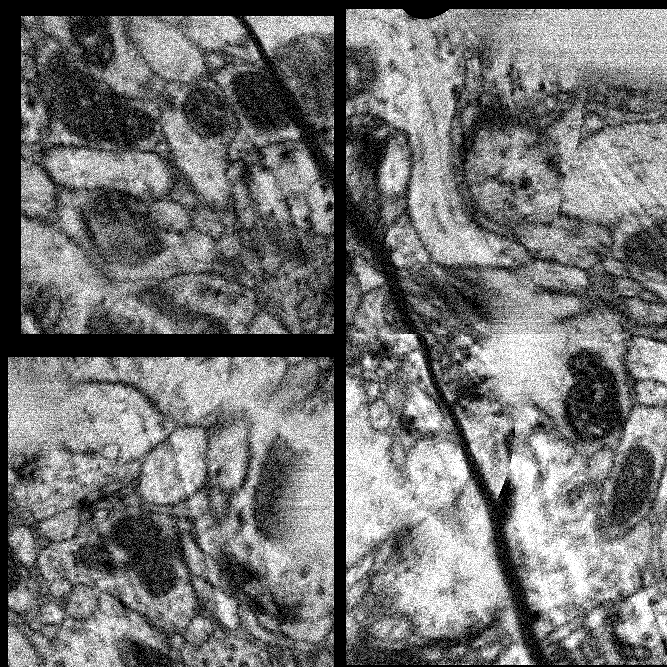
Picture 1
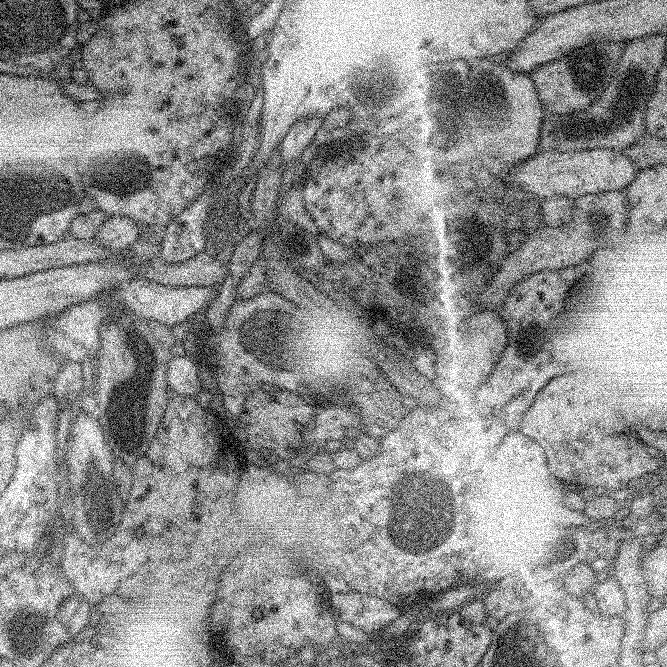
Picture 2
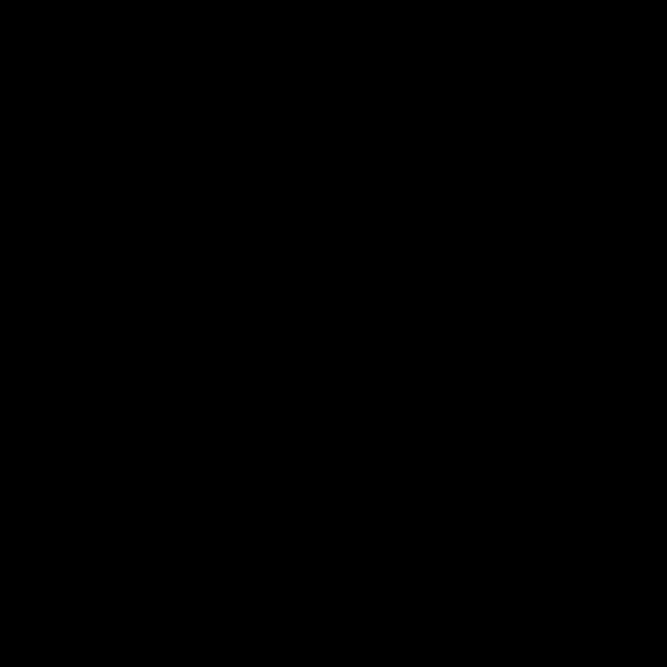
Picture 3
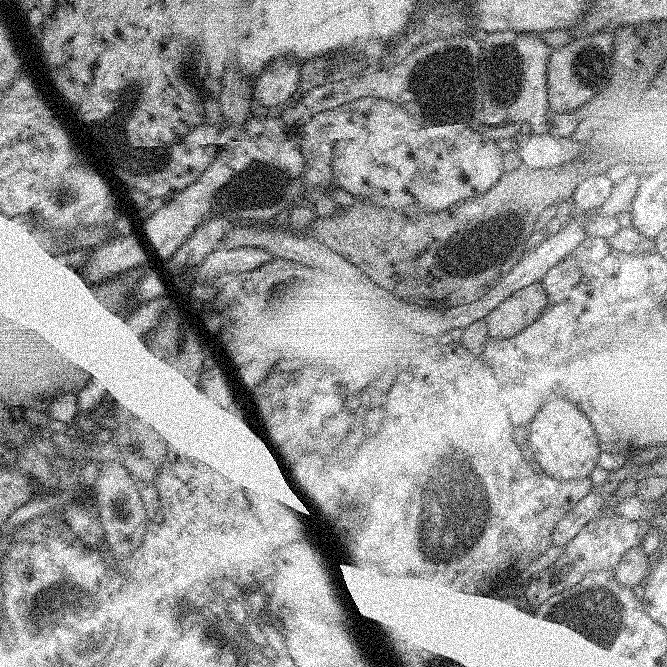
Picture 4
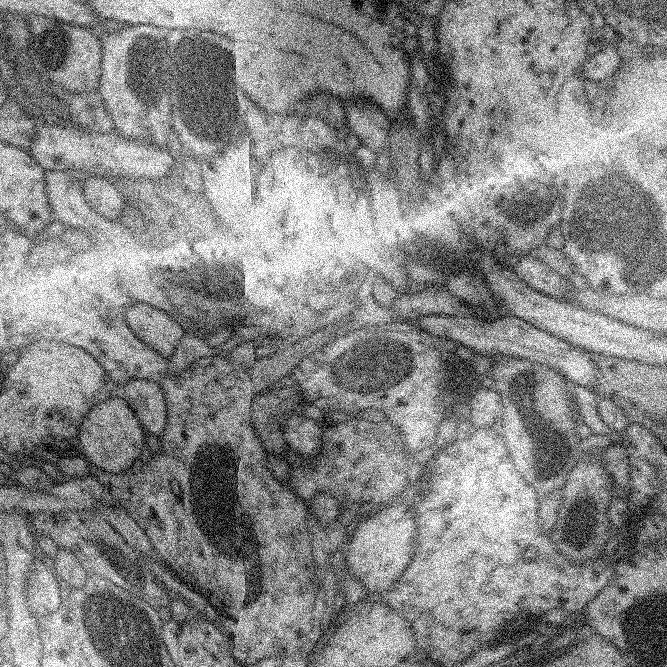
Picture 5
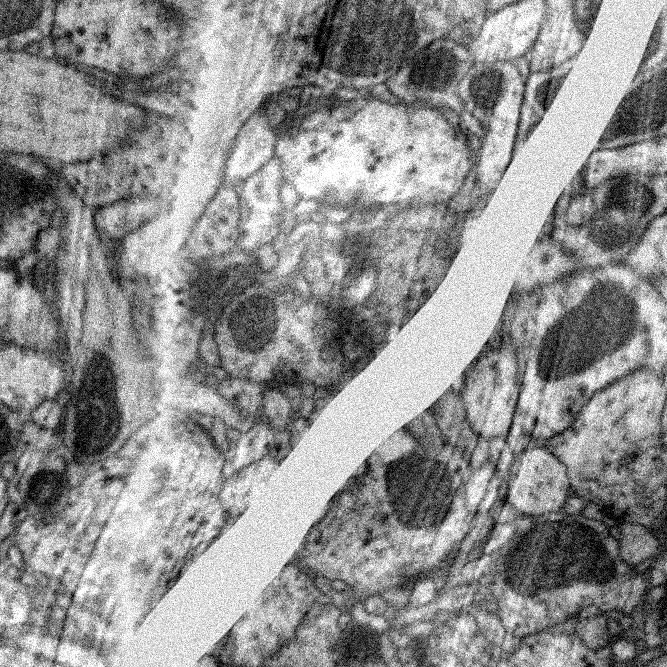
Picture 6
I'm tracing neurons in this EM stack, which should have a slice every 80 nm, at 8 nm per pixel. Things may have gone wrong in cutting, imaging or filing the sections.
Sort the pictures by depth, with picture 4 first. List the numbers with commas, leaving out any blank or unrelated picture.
4, 5, 2, 1, 6

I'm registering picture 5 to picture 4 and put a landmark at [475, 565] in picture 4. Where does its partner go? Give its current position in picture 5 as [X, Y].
[208, 563]

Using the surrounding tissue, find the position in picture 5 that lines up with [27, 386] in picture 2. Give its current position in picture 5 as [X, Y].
[656, 416]

